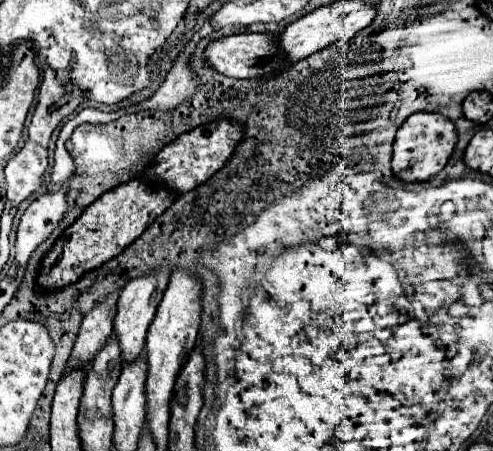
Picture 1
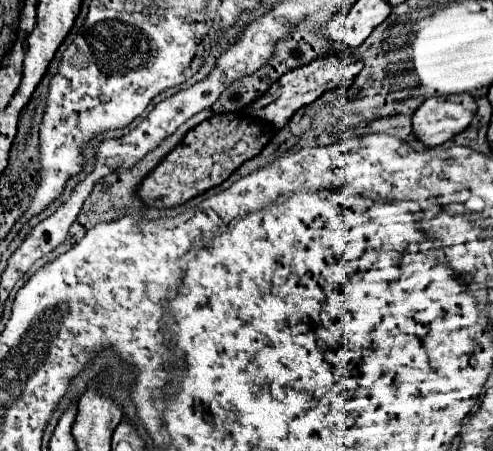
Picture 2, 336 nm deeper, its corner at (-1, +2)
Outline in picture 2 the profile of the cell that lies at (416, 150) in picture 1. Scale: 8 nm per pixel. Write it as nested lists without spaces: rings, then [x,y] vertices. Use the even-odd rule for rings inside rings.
[[[448,95],[426,99],[412,117],[416,139],[432,149],[460,135],[472,121],[476,103],[470,95]]]

